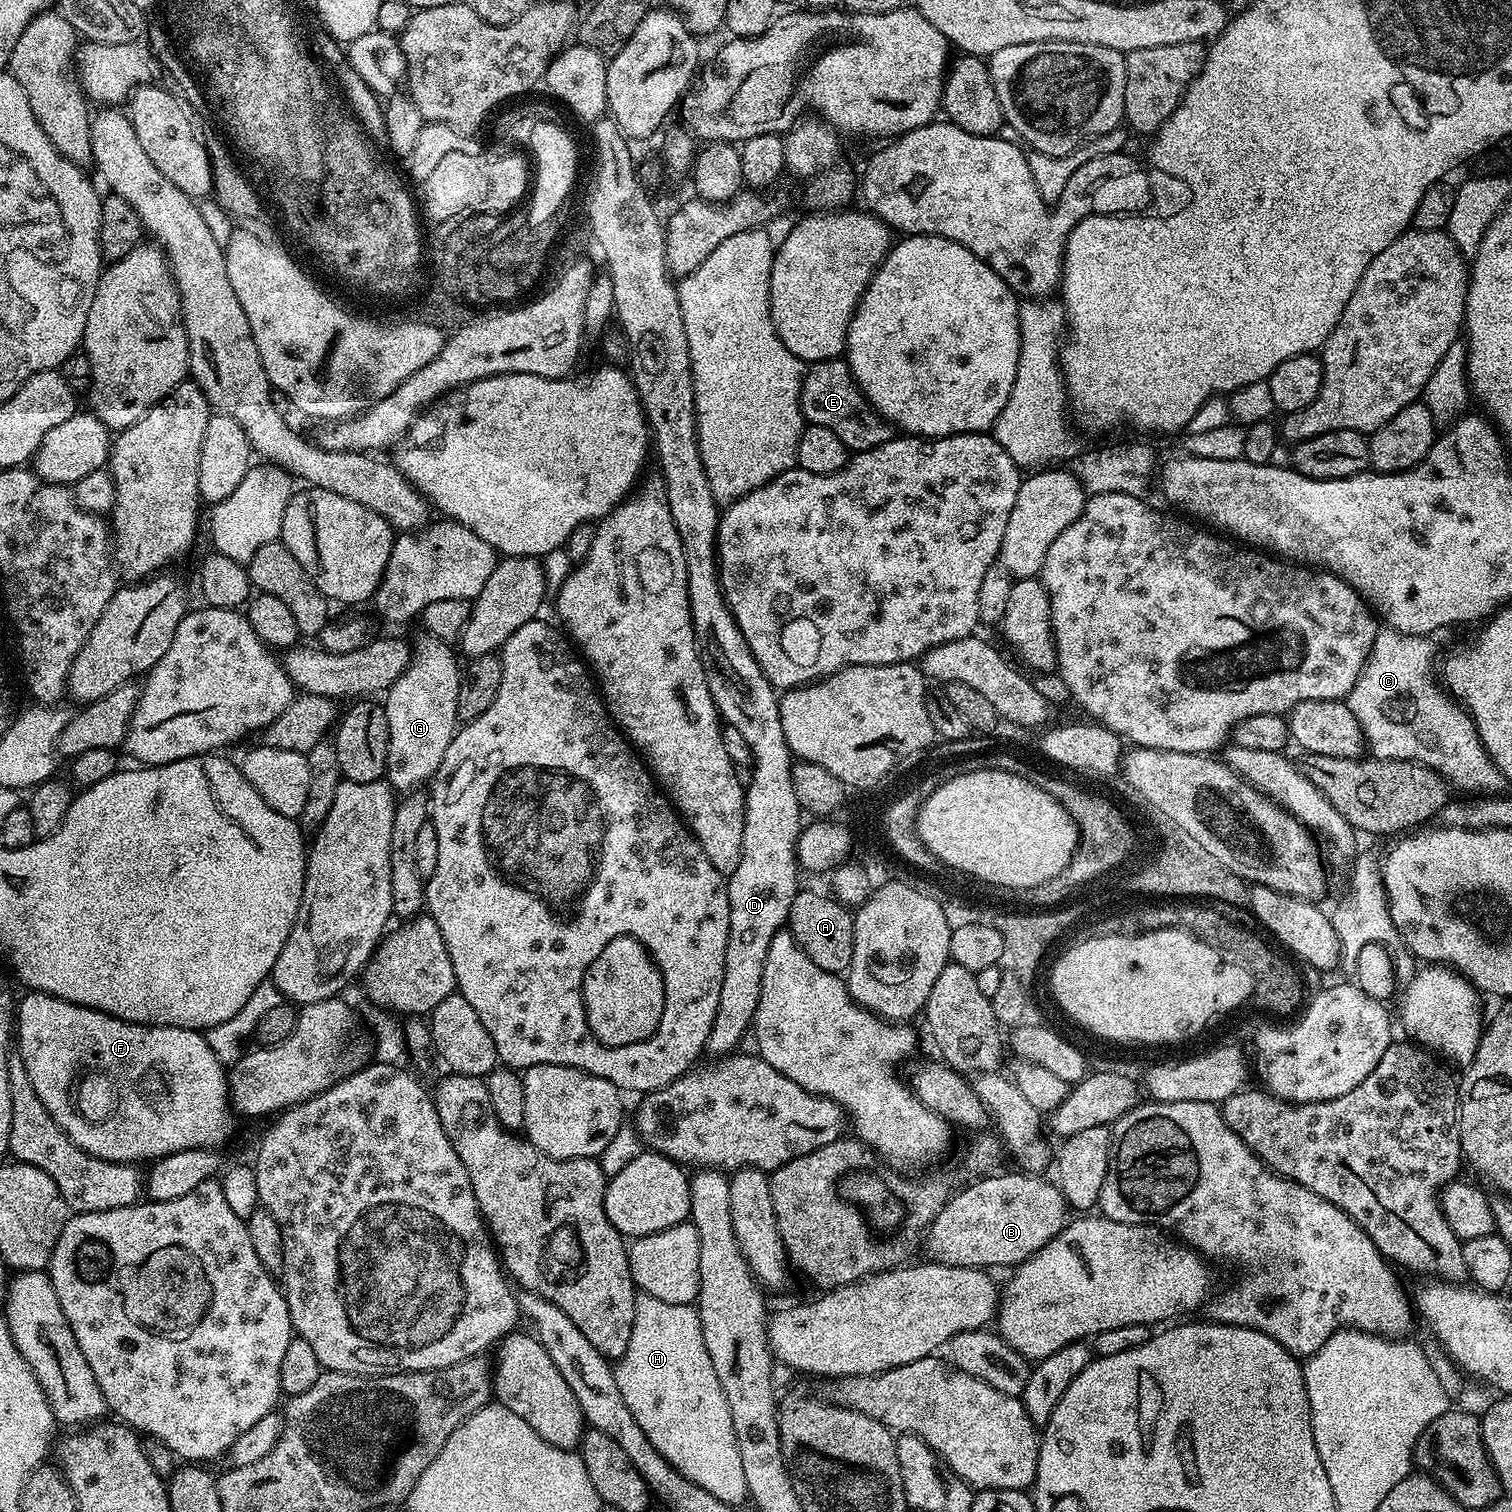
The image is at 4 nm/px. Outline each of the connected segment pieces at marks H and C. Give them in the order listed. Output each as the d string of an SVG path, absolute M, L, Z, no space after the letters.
M640 1292L634 1302L630 1346L626 1346L626 1354L615 1361L614 1371L618 1390L622 1390L622 1402L630 1406L630 1414L634 1414L638 1426L642 1426L642 1434L646 1434L654 1450L670 1467L724 1504L739 1506L743 1500L749 1499L746 1473L742 1471L742 1454L738 1454L738 1442L730 1422L730 1406L702 1338L699 1311L692 1304L662 1302L662 1298Z
M1387 626L1377 631L1366 666L1346 698L1348 709L1364 732L1367 751L1377 760L1413 760L1430 766L1430 770L1448 781L1453 789L1461 788L1460 792L1464 794L1503 793L1505 778L1485 750L1472 717L1441 687L1437 673L1436 676L1432 673L1432 663L1436 660L1432 642L1429 637L1402 634Z

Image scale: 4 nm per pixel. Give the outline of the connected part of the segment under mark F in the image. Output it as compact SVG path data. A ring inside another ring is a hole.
M29 991L28 996L19 997L18 1007L14 1012L14 1040L20 1043L18 1055L26 1066L26 1074L30 1078L30 1086L34 1086L34 1094L46 1106L50 1118L70 1137L78 1147L92 1156L103 1160L113 1160L119 1164L132 1164L145 1160L151 1162L161 1156L173 1156L176 1152L191 1148L219 1149L232 1136L232 1116L234 1109L228 1099L228 1072L214 1050L208 1044L208 1037L203 1031L194 1028L175 1028L174 1026L158 1026L157 1024L135 1024L119 1020L105 1012L51 996L45 992Z

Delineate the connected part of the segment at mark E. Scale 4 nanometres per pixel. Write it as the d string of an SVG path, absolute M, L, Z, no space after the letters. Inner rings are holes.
M844 358L821 360L805 371L804 379L800 381L800 409L808 424L834 430L834 434L842 438L842 442L852 454L882 446L882 442L893 439L894 436L893 425L865 398L864 391L856 385L856 380L848 368L848 361Z

